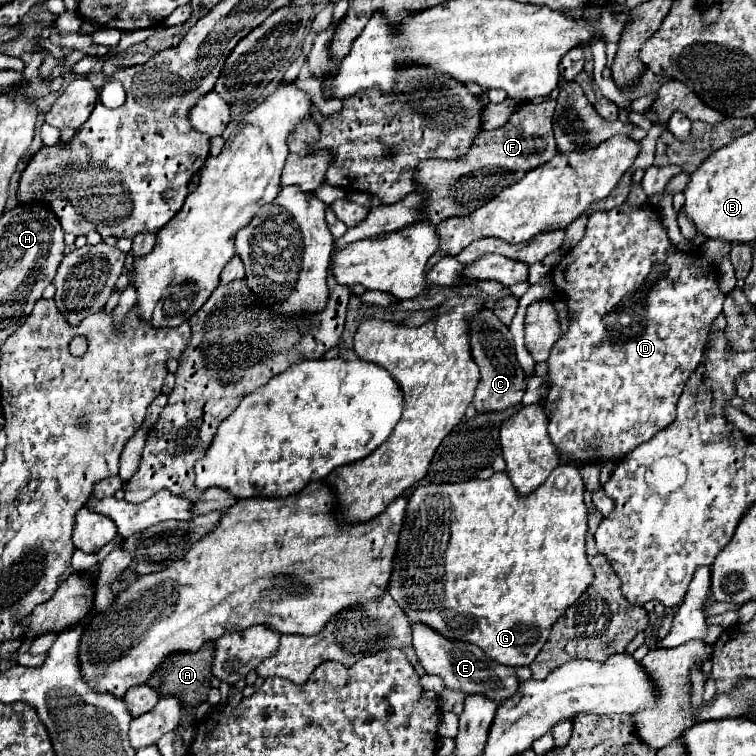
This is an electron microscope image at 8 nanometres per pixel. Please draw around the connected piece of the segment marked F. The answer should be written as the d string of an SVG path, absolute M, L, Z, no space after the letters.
M548 100L542 104L532 104L526 102L522 104L504 126L490 130L490 132L480 132L474 140L474 144L470 146L470 152L458 160L424 160L416 166L416 186L418 190L424 194L428 194L428 200L424 200L424 208L422 212L426 214L426 218L432 224L440 224L446 218L452 216L466 216L472 214L474 210L478 210L480 206L484 206L486 202L490 202L494 196L498 196L506 186L516 184L526 172L530 172L532 168L548 162L554 154L556 154L556 142L554 142L554 134L552 134L552 114L554 114L554 106L556 102Z

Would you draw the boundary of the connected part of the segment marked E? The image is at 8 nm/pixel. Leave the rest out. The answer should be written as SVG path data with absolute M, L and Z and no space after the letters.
M412 622L412 646L416 650L416 656L422 664L422 668L428 674L442 676L446 688L450 688L450 690L492 696L492 700L496 700L500 704L500 700L504 700L504 696L512 696L512 692L516 692L516 684L520 684L514 674L514 668L490 660L474 644L460 642L460 640L448 640L446 636L442 636L440 632L436 632L434 628L430 628L422 622Z

